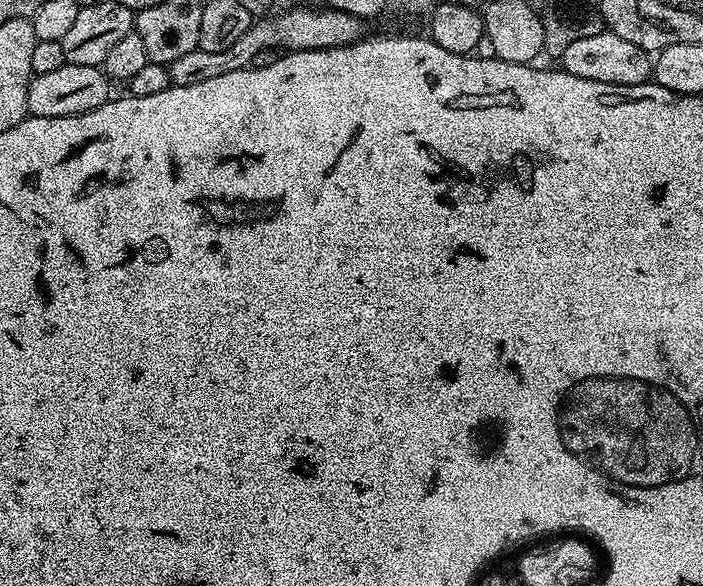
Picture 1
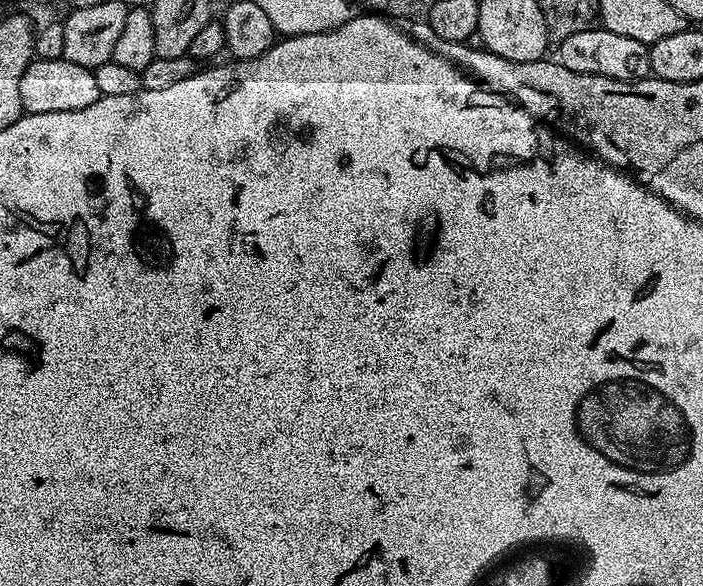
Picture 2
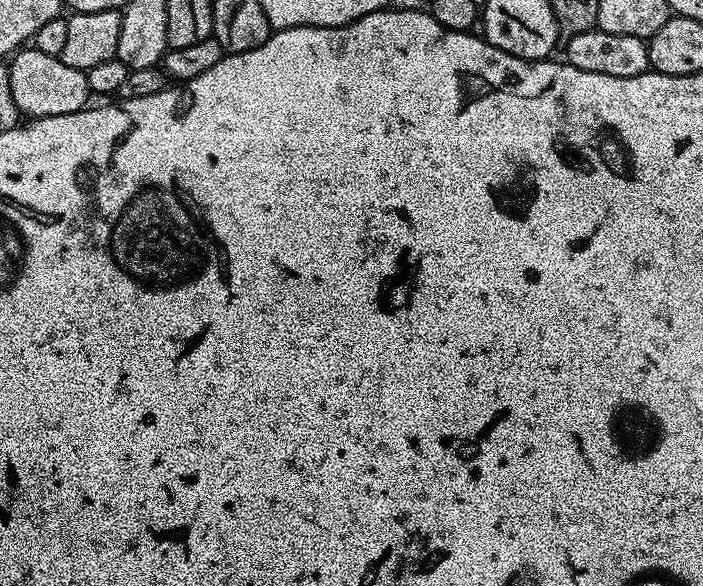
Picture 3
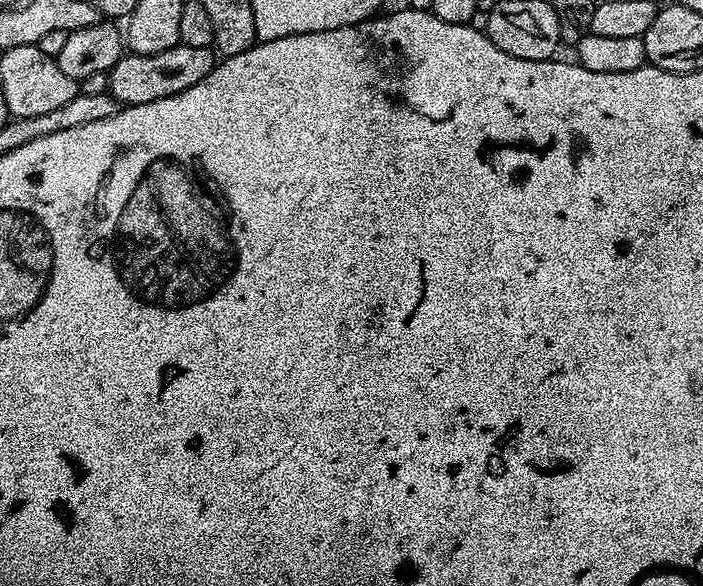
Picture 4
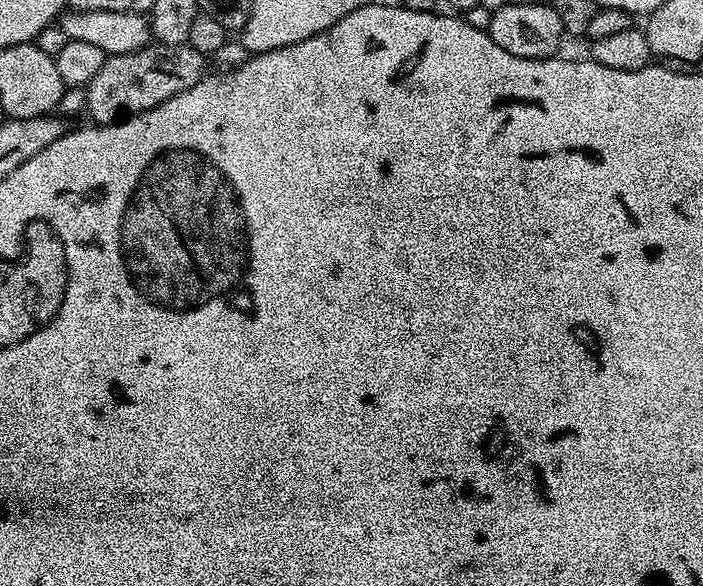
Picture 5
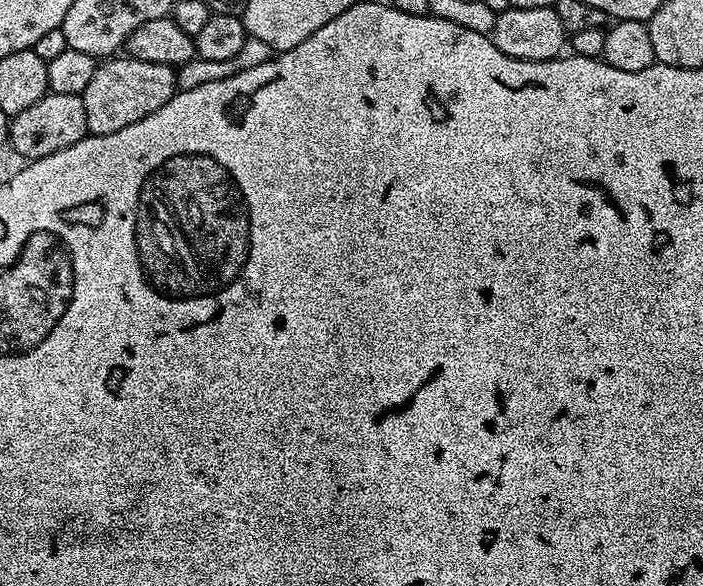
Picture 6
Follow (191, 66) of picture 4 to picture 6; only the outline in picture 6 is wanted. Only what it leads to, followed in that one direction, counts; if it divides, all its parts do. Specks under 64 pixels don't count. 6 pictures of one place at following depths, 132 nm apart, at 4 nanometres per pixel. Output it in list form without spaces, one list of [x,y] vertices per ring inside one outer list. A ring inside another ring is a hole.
[[[127,54],[105,59],[82,93],[89,133],[93,136],[114,134],[114,130],[122,130],[130,126],[130,122],[138,122],[146,118],[146,114],[154,114],[154,110],[166,106],[168,99],[178,91],[176,71],[171,64],[133,60]]]

